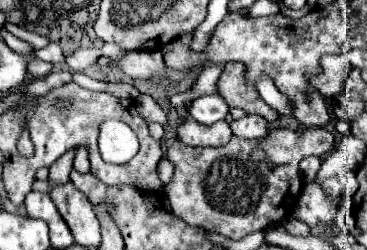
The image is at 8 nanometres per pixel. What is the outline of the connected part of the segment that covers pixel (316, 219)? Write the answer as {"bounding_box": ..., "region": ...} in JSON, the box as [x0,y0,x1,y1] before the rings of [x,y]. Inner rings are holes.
{"bounding_box":[294,182,338,226],"region":[[[308,182],[298,198],[298,210],[294,218],[306,222],[308,226],[316,226],[320,222],[330,222],[338,214],[338,200],[330,200],[324,196],[322,188],[314,182]]]}

